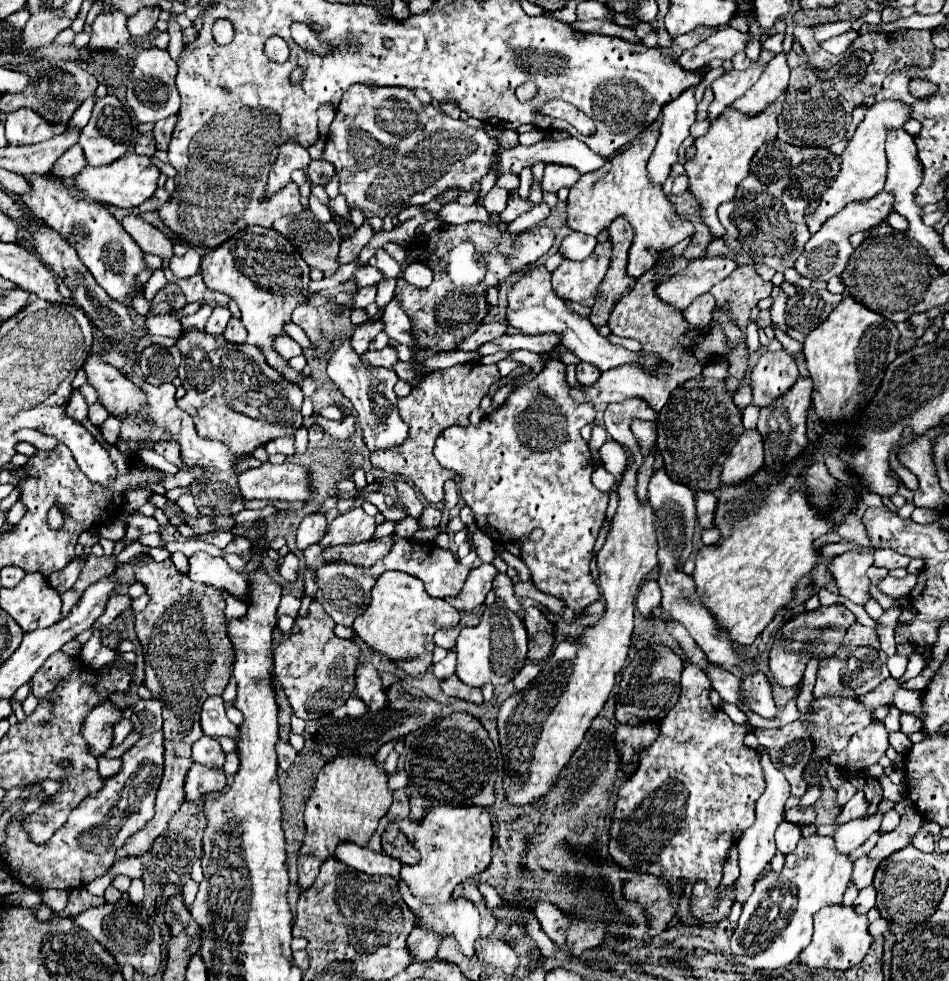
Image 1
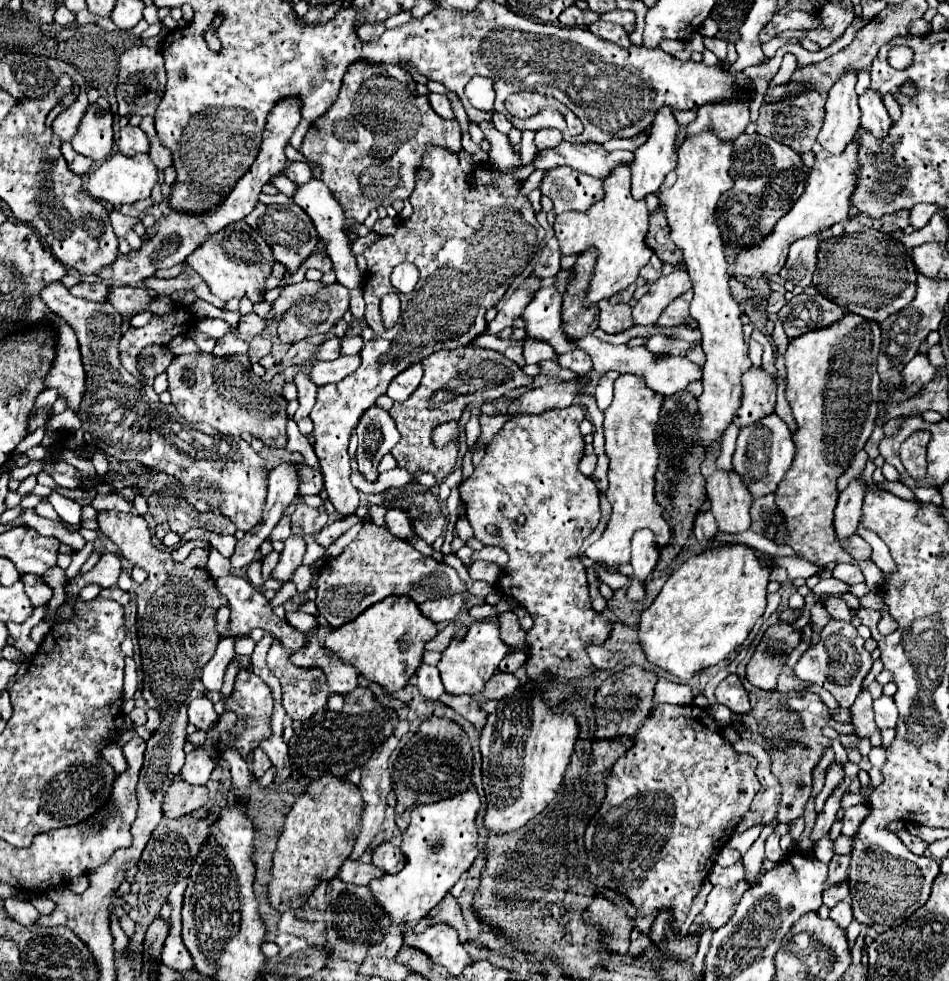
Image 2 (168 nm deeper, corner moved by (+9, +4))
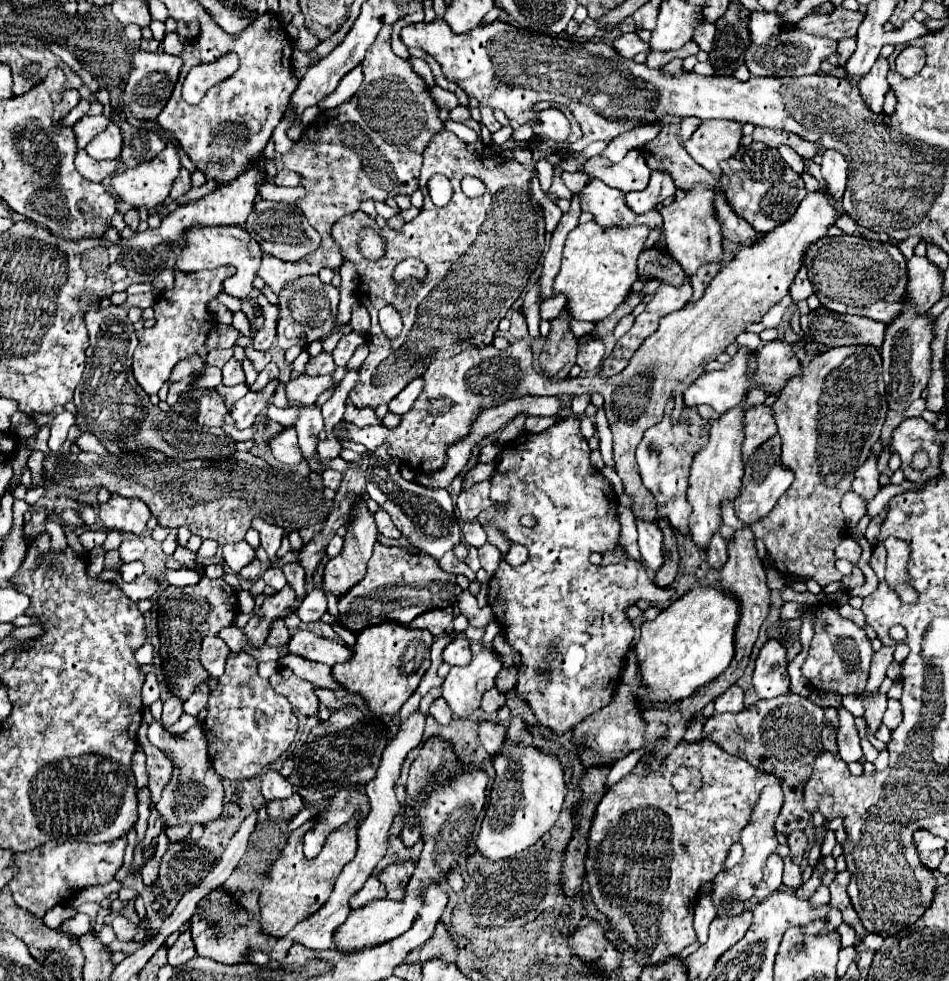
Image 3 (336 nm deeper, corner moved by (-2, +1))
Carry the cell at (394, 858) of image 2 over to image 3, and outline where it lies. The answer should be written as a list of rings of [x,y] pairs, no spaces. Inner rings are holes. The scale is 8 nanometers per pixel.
[[[407,861],[407,863],[395,863],[379,875],[379,881],[385,885],[385,889],[389,893],[387,895],[389,899],[393,899],[393,901],[403,899],[403,889],[407,887],[413,871],[415,871],[415,865],[411,861]]]

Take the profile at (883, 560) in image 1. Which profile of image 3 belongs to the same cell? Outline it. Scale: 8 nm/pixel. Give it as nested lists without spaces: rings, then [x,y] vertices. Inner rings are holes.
[[[845,537],[845,539],[837,545],[837,549],[835,549],[835,557],[837,557],[837,559],[847,559],[847,561],[851,561],[851,563],[857,563],[859,557],[861,557],[861,547],[859,547],[859,543],[857,543],[855,539]]]

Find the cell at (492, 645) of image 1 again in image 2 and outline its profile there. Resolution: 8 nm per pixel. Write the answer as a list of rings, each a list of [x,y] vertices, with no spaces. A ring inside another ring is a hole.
[[[474,620],[468,628],[468,634],[462,640],[452,640],[450,646],[442,652],[442,660],[438,662],[438,670],[442,676],[442,684],[450,694],[480,694],[484,684],[498,672],[500,660],[510,652],[510,646],[500,638],[500,626],[490,620]]]

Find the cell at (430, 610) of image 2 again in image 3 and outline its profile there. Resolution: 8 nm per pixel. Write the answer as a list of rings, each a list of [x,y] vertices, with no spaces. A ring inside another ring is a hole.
[[[453,607],[439,609],[439,611],[427,611],[427,613],[419,615],[419,619],[415,619],[407,627],[427,629],[427,631],[431,631],[431,635],[441,635],[441,633],[449,631],[451,623],[453,623]]]

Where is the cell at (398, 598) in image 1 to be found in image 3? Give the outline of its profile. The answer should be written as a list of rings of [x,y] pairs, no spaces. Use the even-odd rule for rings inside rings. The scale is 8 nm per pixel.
[[[381,623],[379,627],[367,627],[367,631],[361,631],[357,635],[357,645],[353,649],[351,663],[339,663],[331,669],[331,677],[347,691],[359,695],[367,709],[377,715],[395,715],[401,705],[415,693],[419,687],[425,671],[431,665],[429,659],[429,647],[433,643],[433,635],[429,631],[415,631],[407,627],[399,627],[399,623]]]

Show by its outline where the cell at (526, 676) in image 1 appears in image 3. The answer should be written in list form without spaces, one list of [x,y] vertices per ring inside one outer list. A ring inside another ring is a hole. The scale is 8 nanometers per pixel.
[[[491,689],[491,691],[487,691],[487,693],[483,695],[481,709],[483,709],[485,713],[495,713],[495,711],[499,711],[503,705],[505,705],[505,695],[499,693],[497,689]]]

